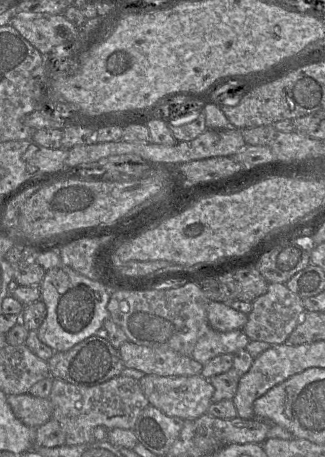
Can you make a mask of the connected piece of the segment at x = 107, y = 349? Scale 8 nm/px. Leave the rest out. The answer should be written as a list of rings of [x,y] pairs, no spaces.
[[[97,335],[88,337],[68,351],[55,352],[47,364],[52,378],[82,387],[104,383],[121,375],[124,368],[119,351],[111,345],[109,340]]]

